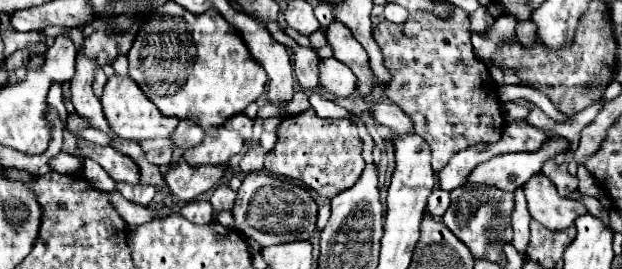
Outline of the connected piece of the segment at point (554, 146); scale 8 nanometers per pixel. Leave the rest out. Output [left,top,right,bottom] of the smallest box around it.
[470,137,570,191]

